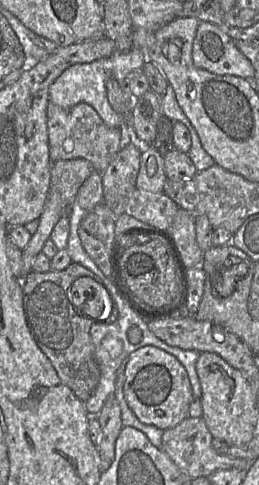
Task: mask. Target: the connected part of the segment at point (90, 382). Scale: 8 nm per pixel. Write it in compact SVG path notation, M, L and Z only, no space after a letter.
M73 262L62 271L32 271L23 277L21 282L25 317L38 347L50 360L63 384L69 387L78 399L85 402L99 384L100 370L90 336L91 326L98 321L77 314L69 300L69 289L80 277L90 277L101 283L92 271Z

